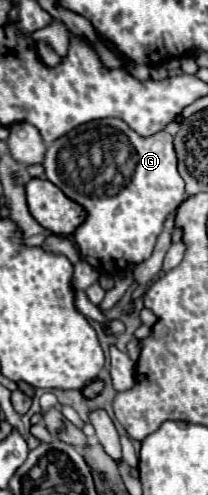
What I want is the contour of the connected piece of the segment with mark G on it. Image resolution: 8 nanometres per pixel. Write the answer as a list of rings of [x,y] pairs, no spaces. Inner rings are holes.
[[[118,118],[92,120],[60,136],[48,146],[42,166],[46,170],[46,178],[84,208],[86,218],[74,230],[72,240],[80,248],[82,260],[102,274],[116,274],[122,272],[128,262],[148,260],[166,216],[184,200],[184,180],[178,174],[178,158],[172,136],[168,132],[158,132],[142,138]]]

